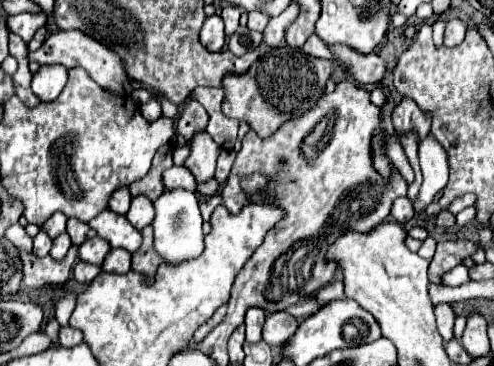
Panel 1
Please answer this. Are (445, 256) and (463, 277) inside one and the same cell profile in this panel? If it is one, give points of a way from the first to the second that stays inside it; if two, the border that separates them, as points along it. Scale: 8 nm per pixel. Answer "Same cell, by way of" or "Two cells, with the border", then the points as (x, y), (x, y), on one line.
Two cells, with the border (442, 284), (443, 276), (445, 276), (446, 273), (449, 273), (452, 269), (457, 268), (458, 265), (463, 265)

